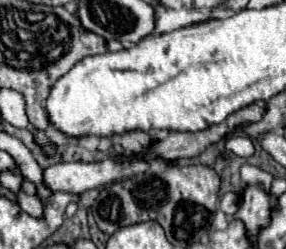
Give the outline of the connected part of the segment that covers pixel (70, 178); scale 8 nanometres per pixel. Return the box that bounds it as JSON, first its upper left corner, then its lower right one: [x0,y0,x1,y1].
[44,155,150,193]

